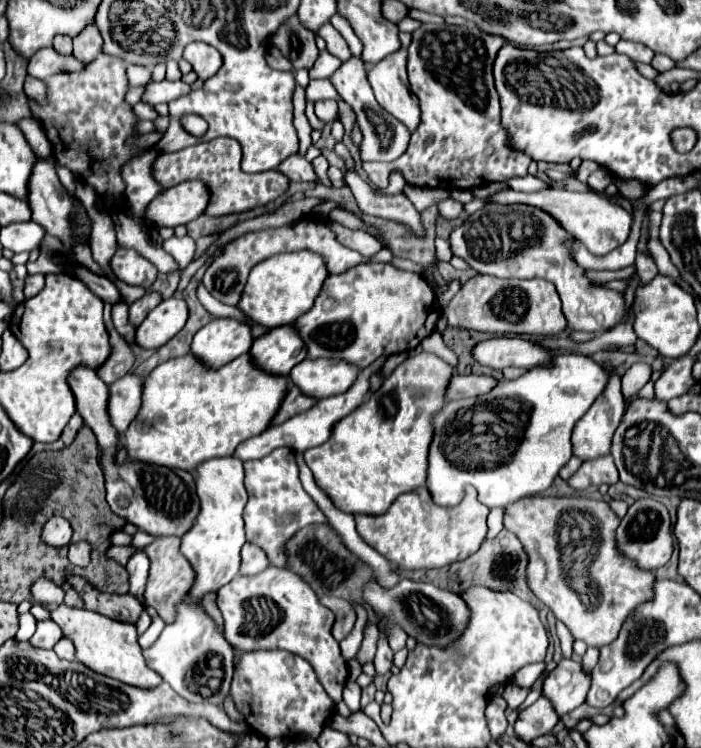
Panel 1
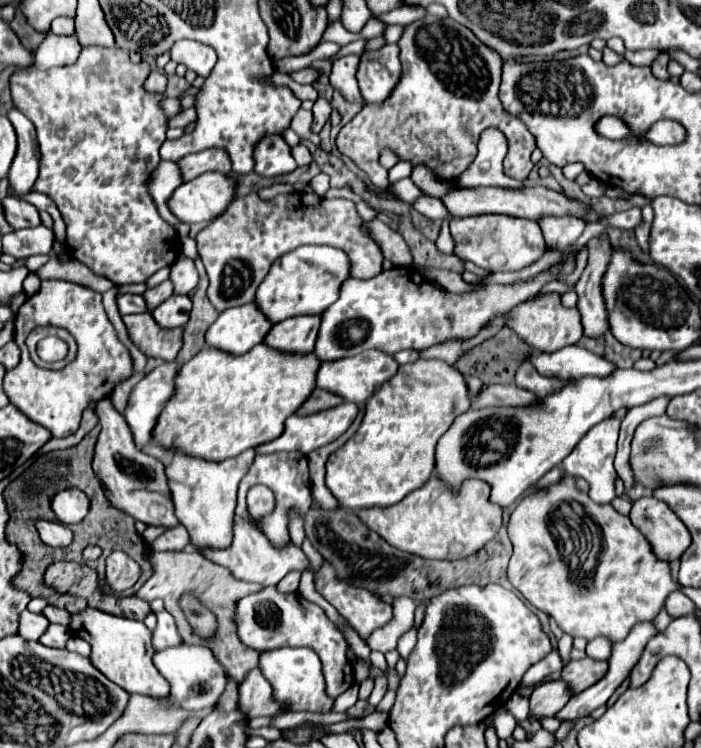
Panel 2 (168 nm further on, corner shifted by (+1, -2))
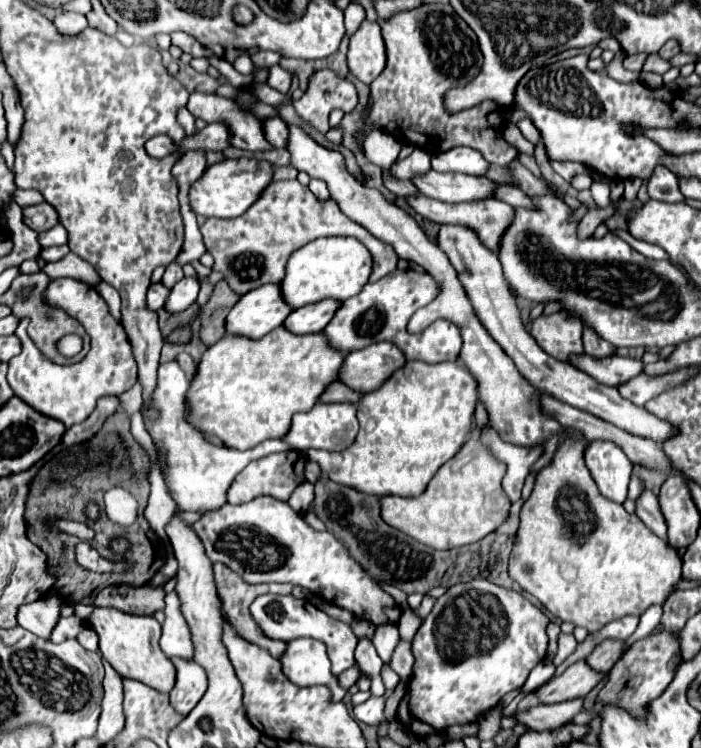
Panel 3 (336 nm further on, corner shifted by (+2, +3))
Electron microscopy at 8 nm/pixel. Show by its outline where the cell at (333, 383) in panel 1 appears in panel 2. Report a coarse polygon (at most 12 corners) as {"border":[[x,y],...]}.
{"border":[[382,351],[324,361],[316,387],[368,401],[399,364]]}

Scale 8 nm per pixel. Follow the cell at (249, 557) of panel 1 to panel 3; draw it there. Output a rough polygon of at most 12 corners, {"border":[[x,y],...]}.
{"border":[[259,496],[193,524],[211,562],[373,624],[401,610],[329,532]]}

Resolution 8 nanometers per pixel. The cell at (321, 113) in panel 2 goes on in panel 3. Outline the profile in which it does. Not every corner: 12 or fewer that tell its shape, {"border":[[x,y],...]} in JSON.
{"border":[[325,68],[293,106],[327,132],[331,110],[357,106],[353,82]]}

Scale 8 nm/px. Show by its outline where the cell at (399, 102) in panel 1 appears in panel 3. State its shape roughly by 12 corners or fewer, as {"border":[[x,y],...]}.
{"border":[[363,20],[351,36],[351,74],[371,84],[385,68],[377,22]]}

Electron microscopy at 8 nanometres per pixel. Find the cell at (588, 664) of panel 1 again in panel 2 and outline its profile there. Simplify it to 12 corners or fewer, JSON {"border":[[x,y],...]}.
{"border":[[606,637],[588,641],[586,655],[598,661],[610,657],[612,643]]}

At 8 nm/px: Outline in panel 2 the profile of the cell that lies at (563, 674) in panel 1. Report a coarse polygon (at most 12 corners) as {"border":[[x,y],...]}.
{"border":[[590,657],[570,661],[562,681],[580,693],[602,679],[606,661]]}

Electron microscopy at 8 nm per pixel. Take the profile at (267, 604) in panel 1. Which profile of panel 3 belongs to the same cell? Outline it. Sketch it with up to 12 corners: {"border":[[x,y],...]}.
{"border":[[265,594],[251,614],[269,638],[327,646],[333,674],[355,664],[357,636],[307,600]]}

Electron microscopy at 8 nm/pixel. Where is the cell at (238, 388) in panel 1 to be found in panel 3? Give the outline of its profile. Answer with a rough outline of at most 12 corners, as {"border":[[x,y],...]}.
{"border":[[323,332],[207,348],[189,422],[249,450],[339,378]]}

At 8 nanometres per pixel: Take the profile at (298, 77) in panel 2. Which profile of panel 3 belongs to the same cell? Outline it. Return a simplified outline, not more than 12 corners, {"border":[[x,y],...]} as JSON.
{"border":[[271,66],[267,84],[279,92],[291,86],[291,72]]}

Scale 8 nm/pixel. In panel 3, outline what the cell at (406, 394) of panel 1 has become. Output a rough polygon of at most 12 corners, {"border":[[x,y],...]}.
{"border":[[409,360],[357,406],[331,480],[419,496],[469,438],[477,380]]}

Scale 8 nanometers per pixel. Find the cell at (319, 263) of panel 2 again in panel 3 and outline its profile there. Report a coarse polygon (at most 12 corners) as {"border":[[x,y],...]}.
{"border":[[317,238],[293,252],[283,298],[301,308],[351,298],[373,258],[355,238]]}

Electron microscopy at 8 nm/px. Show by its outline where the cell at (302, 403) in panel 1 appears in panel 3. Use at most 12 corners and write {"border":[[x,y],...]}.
{"border":[[337,380],[323,392],[319,402],[351,402],[363,396]]}

